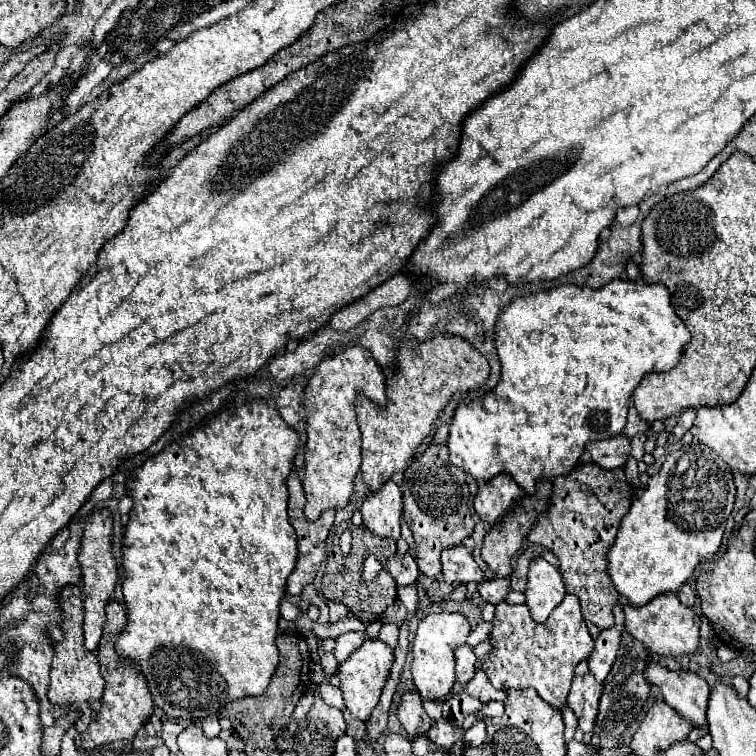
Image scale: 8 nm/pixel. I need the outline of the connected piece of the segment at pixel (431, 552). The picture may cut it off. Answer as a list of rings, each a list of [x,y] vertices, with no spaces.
[[[430,445],[412,461],[410,469],[406,469],[400,489],[404,497],[404,523],[412,529],[418,545],[418,569],[422,575],[440,577],[442,549],[462,545],[462,541],[474,533],[474,519],[468,509],[470,491],[466,473],[450,463],[446,445]]]

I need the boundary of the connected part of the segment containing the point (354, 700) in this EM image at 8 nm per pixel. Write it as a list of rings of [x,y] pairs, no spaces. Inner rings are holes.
[[[366,639],[364,645],[354,651],[342,665],[340,665],[340,679],[342,679],[342,693],[344,693],[344,701],[346,707],[350,711],[352,717],[360,719],[360,721],[368,721],[372,709],[378,705],[382,689],[390,677],[390,667],[394,663],[394,649],[388,647],[386,643],[382,643],[380,639]]]

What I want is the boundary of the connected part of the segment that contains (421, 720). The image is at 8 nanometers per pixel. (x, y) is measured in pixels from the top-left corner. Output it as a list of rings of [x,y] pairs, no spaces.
[[[404,693],[400,707],[398,707],[398,717],[402,727],[408,731],[410,737],[420,737],[430,731],[434,725],[428,713],[422,707],[422,699],[418,693]]]

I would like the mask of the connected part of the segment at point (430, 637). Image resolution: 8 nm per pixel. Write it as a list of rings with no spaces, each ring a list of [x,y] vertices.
[[[430,613],[416,631],[412,645],[412,677],[422,699],[444,699],[454,685],[454,651],[466,643],[472,627],[460,613]]]

